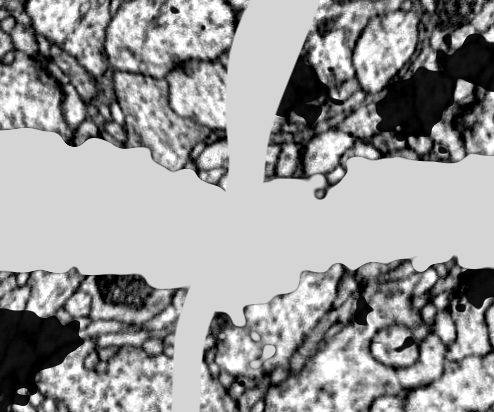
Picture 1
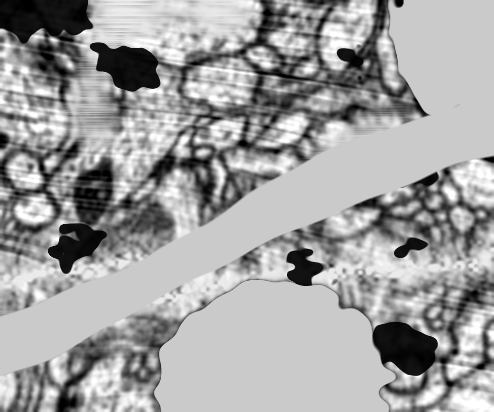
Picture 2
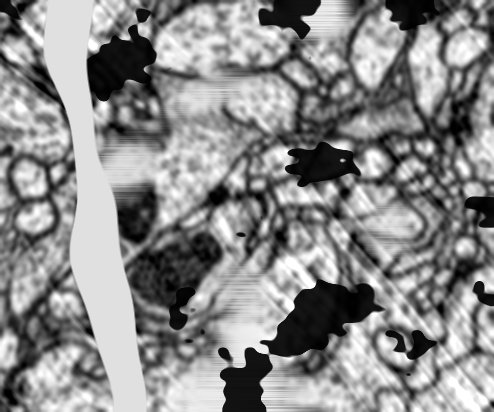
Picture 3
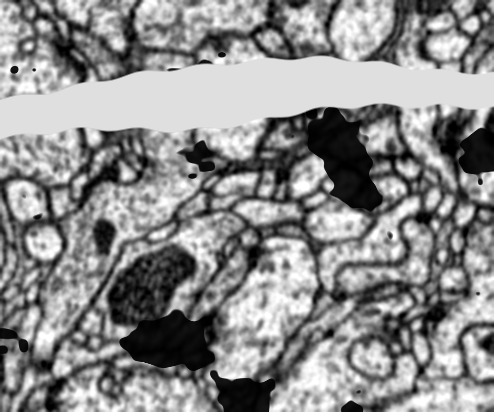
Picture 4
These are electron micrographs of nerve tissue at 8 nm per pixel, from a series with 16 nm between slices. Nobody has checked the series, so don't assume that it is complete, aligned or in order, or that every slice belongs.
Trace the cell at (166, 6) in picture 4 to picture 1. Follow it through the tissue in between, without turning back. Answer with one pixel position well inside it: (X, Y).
(151, 33)

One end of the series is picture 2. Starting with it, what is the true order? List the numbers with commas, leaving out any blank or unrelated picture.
2, 3, 1, 4

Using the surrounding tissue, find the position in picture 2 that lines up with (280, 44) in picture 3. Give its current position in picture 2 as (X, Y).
(247, 30)

